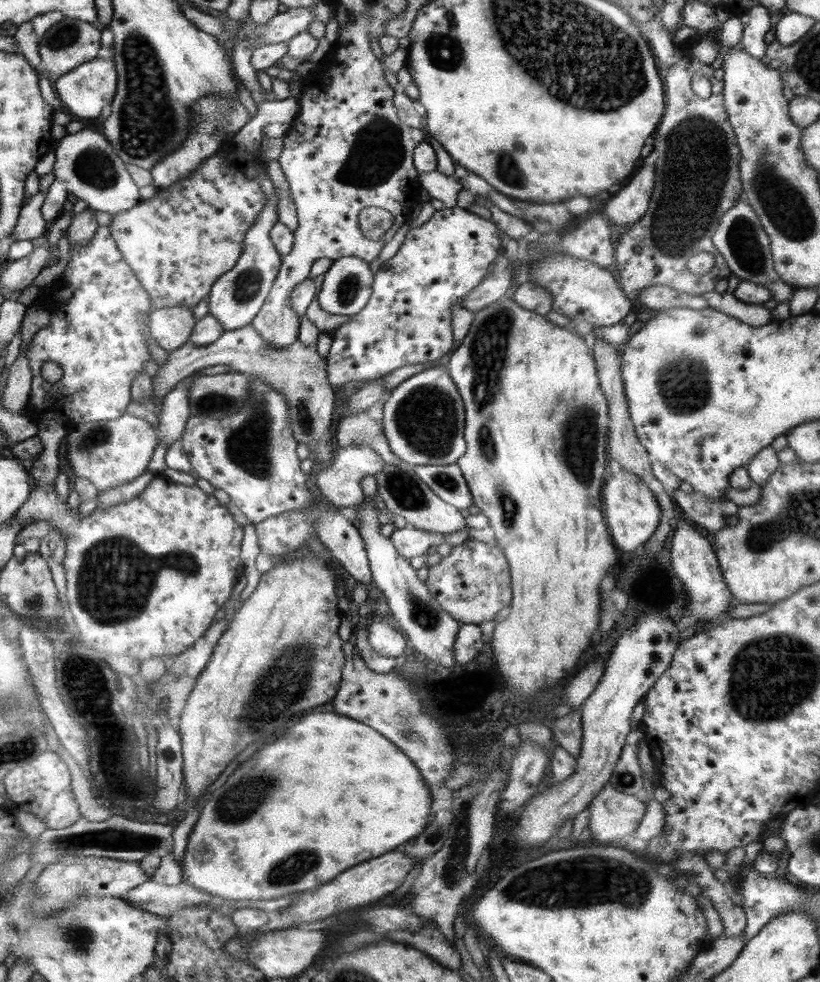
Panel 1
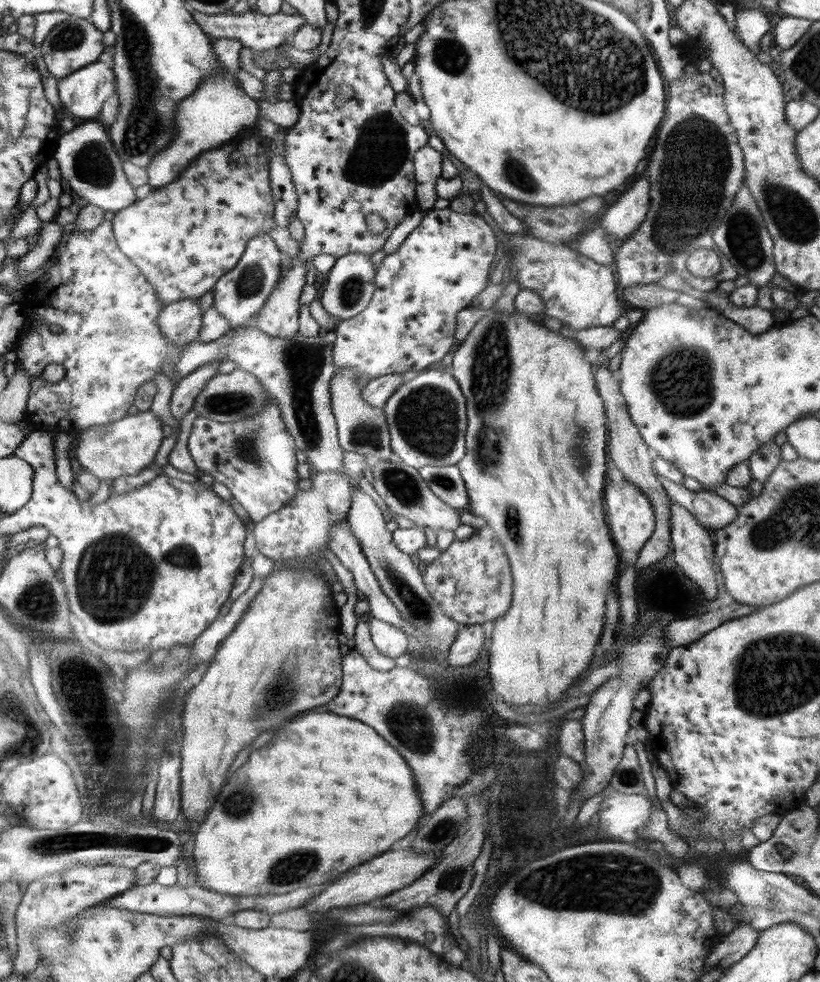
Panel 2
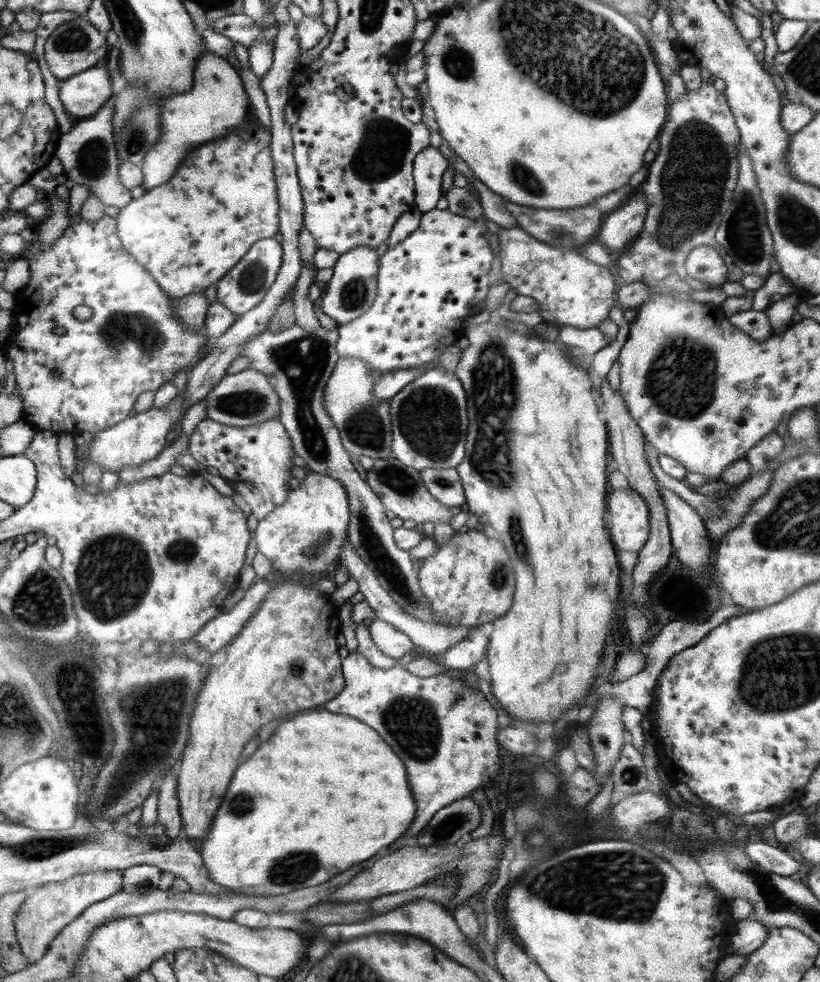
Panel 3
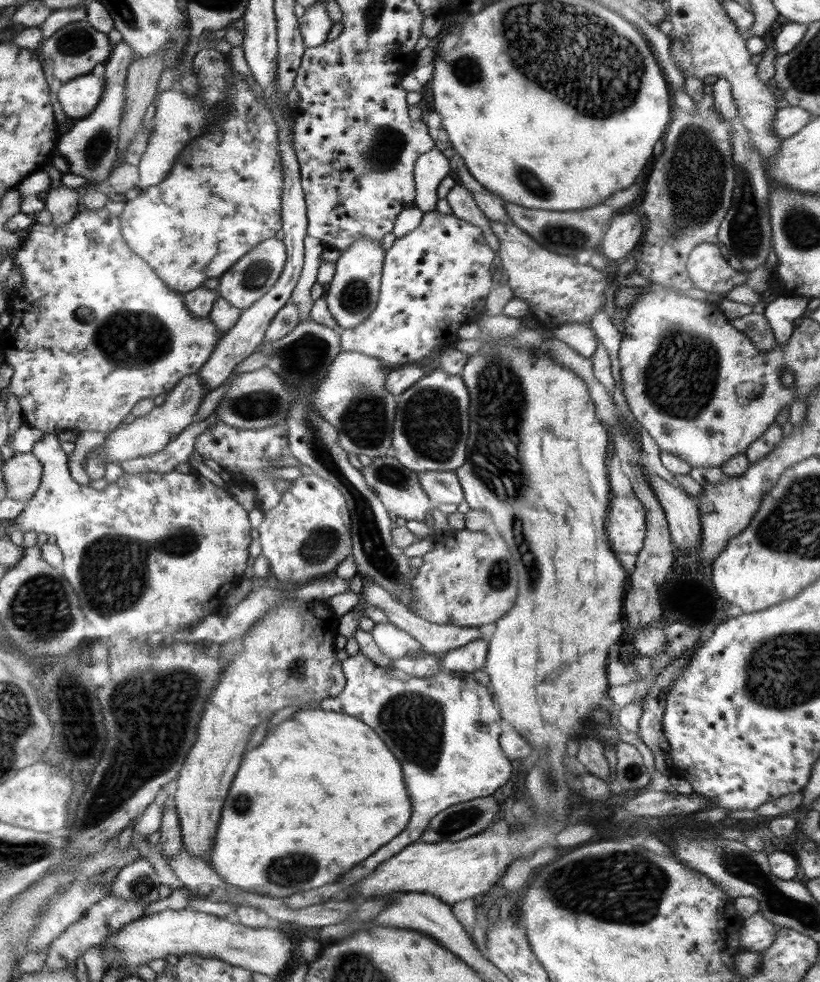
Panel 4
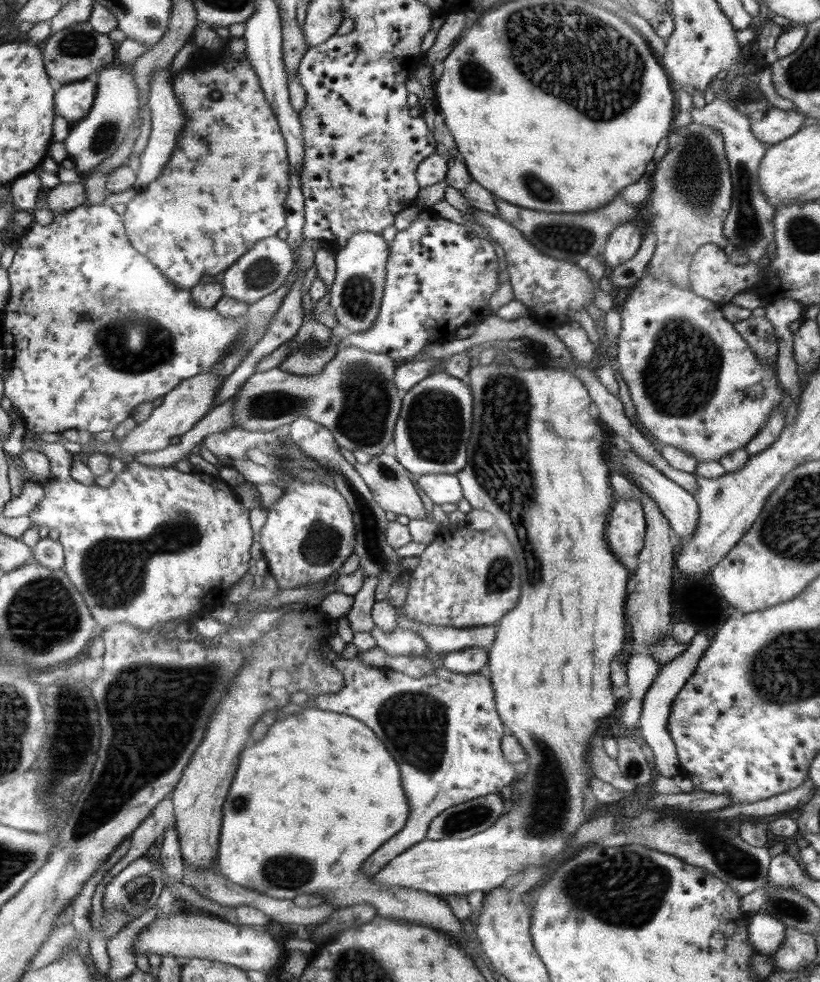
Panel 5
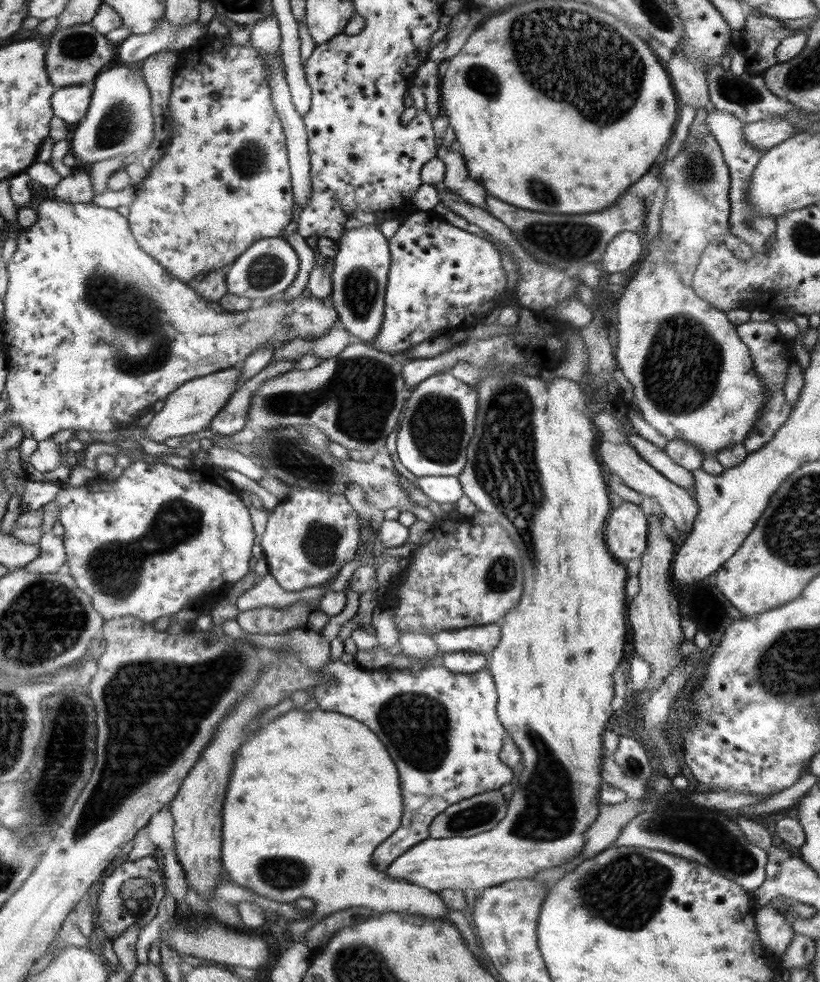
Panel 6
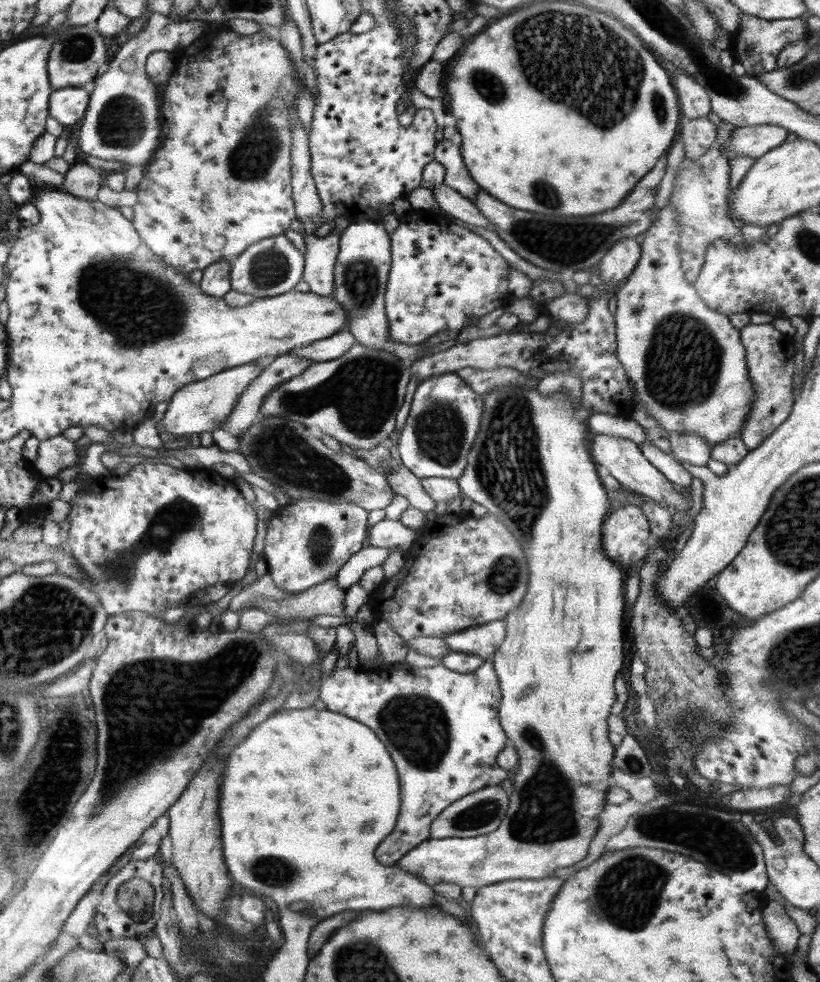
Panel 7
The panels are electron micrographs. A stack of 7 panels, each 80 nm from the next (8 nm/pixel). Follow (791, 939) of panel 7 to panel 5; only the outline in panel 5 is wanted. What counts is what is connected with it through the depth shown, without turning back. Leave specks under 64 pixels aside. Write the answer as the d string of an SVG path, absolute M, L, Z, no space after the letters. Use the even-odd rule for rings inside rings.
M761 911L749 917L748 942L758 953L772 954L784 943L785 924L776 915Z

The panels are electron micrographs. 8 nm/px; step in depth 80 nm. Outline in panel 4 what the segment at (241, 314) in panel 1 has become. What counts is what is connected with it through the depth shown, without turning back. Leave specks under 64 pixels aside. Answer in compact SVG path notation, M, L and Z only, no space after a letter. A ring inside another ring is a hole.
M275 237L264 240L222 274L216 291L234 308L244 310L251 304L254 304L259 298L262 298L270 290L270 287L276 284L278 277L282 274L286 259L287 250L281 240Z

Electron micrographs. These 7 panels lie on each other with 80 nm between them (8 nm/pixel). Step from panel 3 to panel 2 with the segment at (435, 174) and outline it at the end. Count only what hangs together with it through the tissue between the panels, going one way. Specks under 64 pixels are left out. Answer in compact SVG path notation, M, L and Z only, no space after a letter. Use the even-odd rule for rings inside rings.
M428 144L414 153L415 198L419 209L423 212L434 208L434 203L438 199L435 186L438 177L441 176L442 159L442 154Z

